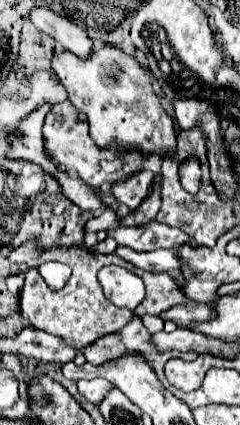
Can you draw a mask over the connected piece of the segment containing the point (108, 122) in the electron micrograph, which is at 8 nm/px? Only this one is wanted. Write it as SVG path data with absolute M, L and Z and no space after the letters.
M115 46L93 50L93 58L81 62L69 52L53 56L53 70L59 82L65 86L71 104L85 112L89 120L89 134L100 148L115 142L119 150L159 154L167 156L175 152L175 128L173 120L159 104L159 96L153 92L151 74L145 72L139 62Z

